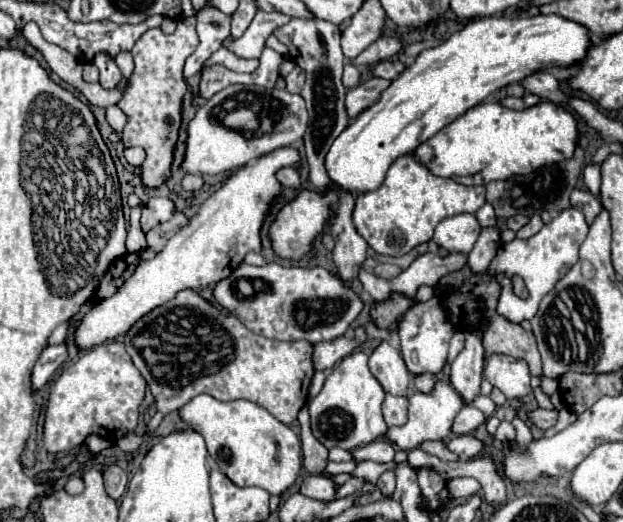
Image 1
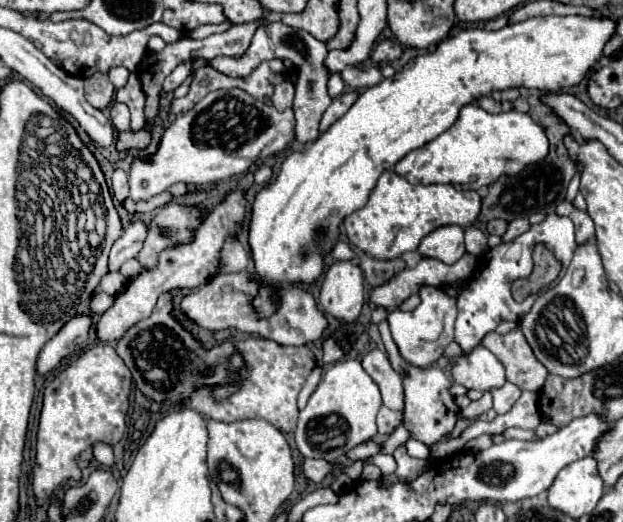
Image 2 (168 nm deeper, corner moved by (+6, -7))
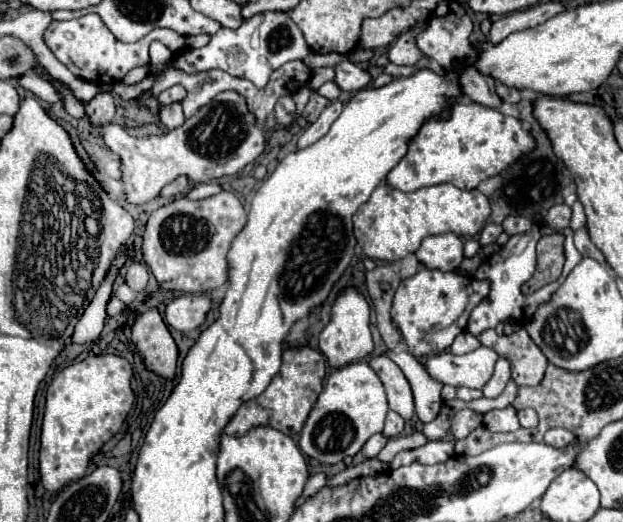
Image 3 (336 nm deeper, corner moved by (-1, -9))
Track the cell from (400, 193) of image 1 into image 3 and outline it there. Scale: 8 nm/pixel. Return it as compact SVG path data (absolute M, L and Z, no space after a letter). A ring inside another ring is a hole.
M381 183L371 199L353 215L353 231L363 253L375 261L397 261L419 249L427 235L455 233L463 237L477 235L489 217L489 199L479 191L463 191L451 183L421 187L413 193L403 193L387 183Z

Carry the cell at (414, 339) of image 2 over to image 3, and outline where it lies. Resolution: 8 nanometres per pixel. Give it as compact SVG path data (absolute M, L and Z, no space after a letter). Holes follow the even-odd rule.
M421 269L417 275L403 279L395 293L391 317L401 331L409 353L417 359L439 355L451 347L451 341L465 331L471 309L489 295L487 281L475 281L457 273L443 273L433 269Z

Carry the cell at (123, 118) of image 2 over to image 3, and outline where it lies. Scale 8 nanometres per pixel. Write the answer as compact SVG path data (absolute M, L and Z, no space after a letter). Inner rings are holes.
M137 67L137 69L133 69L131 73L127 73L125 77L123 77L123 83L125 85L137 85L139 81L143 81L143 77L147 77L149 75L149 67Z

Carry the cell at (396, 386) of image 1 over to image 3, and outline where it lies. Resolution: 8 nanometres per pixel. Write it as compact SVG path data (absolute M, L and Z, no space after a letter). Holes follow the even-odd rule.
M387 355L371 357L369 365L385 385L389 409L397 411L405 421L409 421L413 417L413 395L411 395L409 381L401 373L401 369Z

